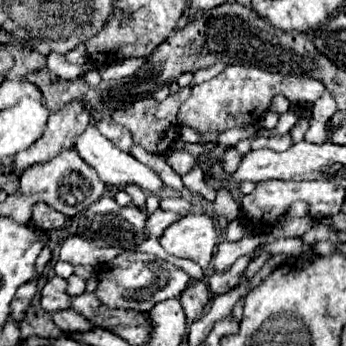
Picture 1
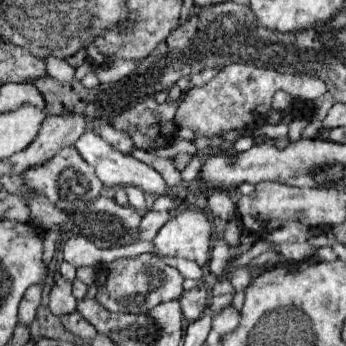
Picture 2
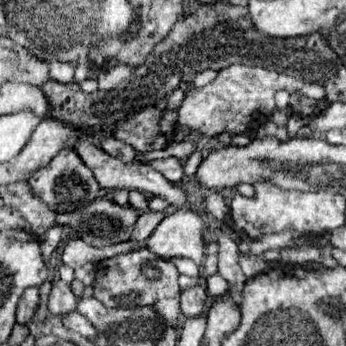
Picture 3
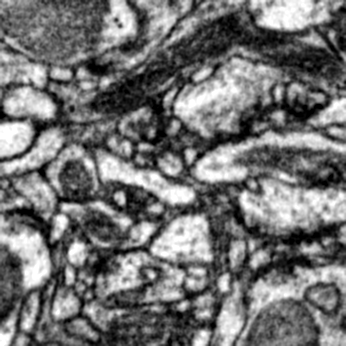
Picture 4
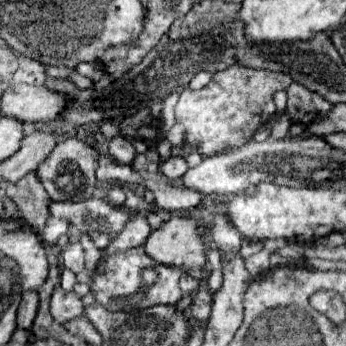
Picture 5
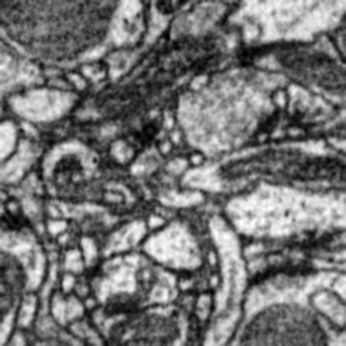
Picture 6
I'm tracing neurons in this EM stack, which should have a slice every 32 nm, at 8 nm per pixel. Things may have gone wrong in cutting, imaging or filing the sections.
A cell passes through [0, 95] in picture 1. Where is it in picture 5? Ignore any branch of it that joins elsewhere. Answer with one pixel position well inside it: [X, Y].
[36, 105]

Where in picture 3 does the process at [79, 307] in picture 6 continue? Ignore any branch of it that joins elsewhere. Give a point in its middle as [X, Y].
[61, 301]

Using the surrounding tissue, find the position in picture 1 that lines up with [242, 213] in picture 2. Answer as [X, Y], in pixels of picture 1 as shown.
[244, 214]

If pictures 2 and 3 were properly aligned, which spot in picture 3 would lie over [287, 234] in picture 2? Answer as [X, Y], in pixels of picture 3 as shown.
[283, 237]

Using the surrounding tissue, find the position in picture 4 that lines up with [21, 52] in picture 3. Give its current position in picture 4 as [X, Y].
[17, 54]

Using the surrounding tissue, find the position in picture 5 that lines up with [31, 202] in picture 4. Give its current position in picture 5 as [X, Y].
[24, 211]

